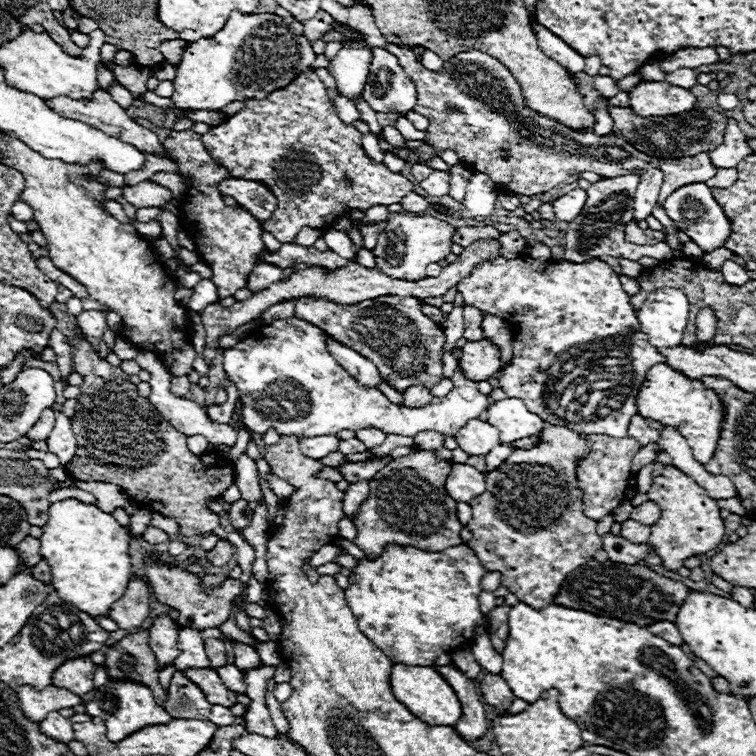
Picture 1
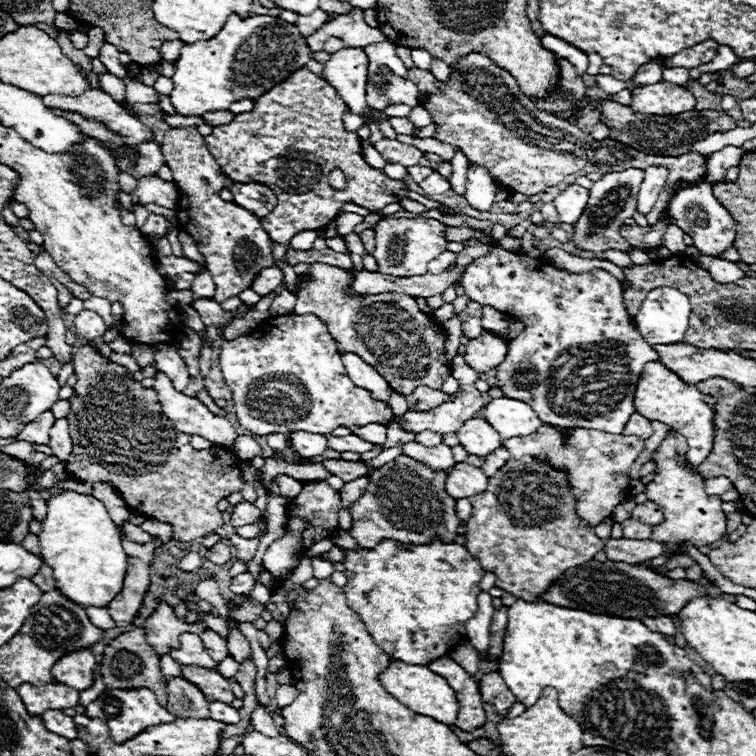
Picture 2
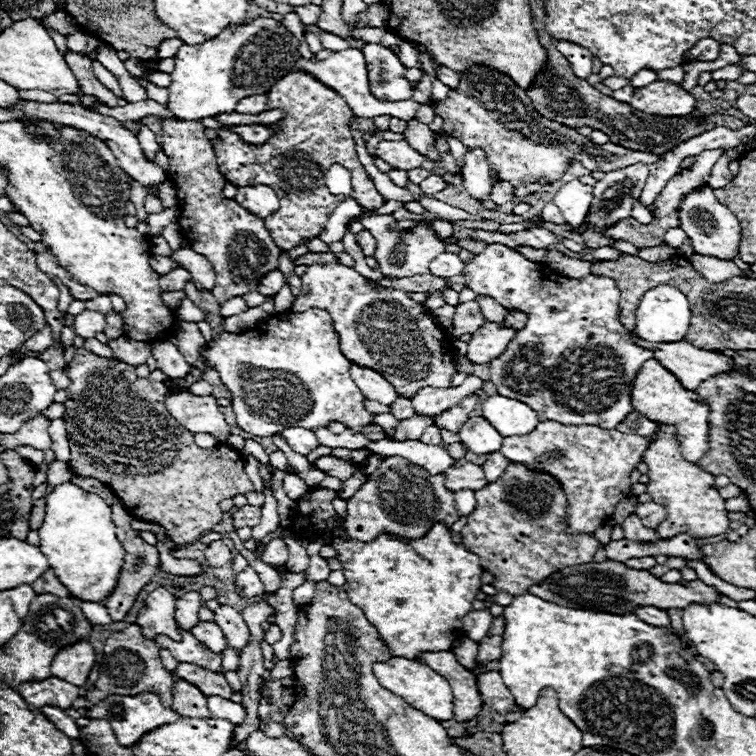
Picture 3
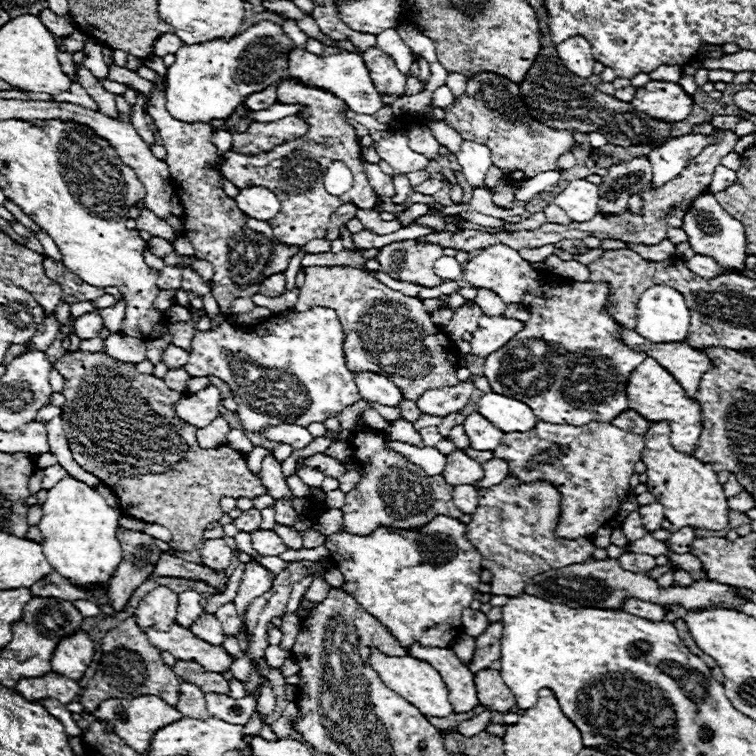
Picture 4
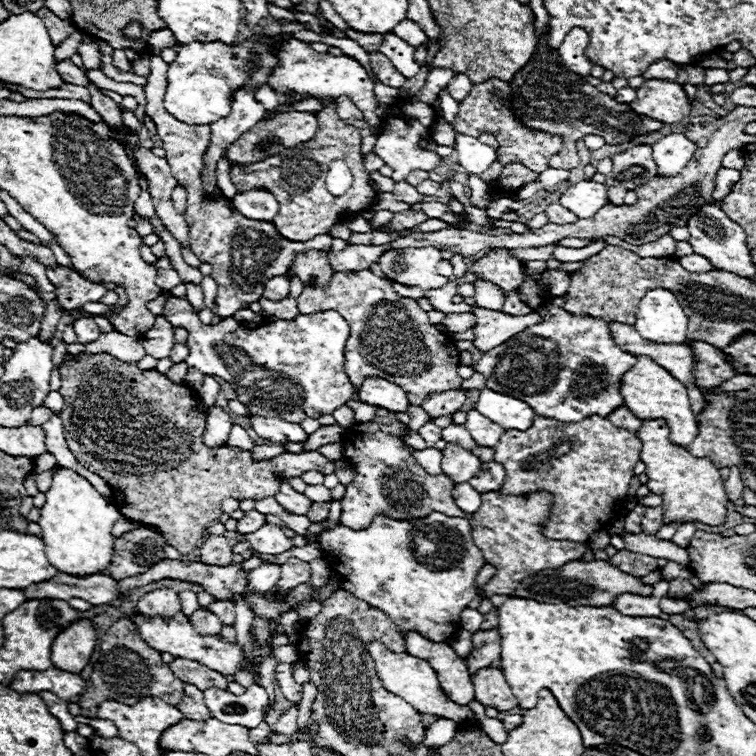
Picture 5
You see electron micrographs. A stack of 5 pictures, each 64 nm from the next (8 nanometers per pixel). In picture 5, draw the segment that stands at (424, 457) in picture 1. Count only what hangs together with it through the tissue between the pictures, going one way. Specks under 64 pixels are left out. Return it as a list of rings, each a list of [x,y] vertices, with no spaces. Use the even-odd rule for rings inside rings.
[[[376,412],[376,420],[364,422],[364,424],[354,424],[350,432],[349,440],[342,440],[344,446],[344,458],[350,462],[354,470],[354,480],[346,486],[346,494],[342,498],[342,514],[340,522],[346,524],[348,528],[366,528],[374,514],[386,514],[386,516],[396,516],[396,518],[420,518],[430,514],[432,510],[444,512],[446,516],[464,516],[464,510],[460,510],[452,498],[452,488],[454,482],[444,474],[444,476],[430,476],[412,456],[412,448],[402,440],[402,434],[408,428],[390,412]]]

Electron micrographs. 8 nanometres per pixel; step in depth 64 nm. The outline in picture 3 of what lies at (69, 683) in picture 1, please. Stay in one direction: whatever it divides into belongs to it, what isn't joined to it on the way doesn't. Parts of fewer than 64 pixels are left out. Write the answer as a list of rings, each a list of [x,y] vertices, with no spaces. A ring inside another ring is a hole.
[[[78,640],[70,646],[64,646],[52,662],[52,676],[58,676],[74,686],[86,684],[88,672],[94,664],[94,648],[86,640]]]

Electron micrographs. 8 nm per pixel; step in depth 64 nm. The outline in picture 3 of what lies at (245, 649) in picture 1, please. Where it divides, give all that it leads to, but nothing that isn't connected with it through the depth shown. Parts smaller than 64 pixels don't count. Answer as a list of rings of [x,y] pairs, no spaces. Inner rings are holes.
[[[220,606],[216,612],[214,612],[214,620],[218,622],[218,626],[222,628],[228,644],[232,648],[238,648],[242,650],[246,646],[246,642],[250,640],[250,632],[246,628],[246,622],[242,620],[240,612],[236,612],[232,606]]]

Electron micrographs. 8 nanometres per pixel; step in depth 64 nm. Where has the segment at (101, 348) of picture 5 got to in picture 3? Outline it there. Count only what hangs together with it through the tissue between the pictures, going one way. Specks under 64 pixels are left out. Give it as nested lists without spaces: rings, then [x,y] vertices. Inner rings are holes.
[[[126,336],[108,340],[108,346],[112,348],[114,356],[116,356],[120,362],[126,362],[126,364],[132,364],[132,366],[144,364],[146,358],[150,356],[150,344],[148,344],[148,342],[128,340]]]

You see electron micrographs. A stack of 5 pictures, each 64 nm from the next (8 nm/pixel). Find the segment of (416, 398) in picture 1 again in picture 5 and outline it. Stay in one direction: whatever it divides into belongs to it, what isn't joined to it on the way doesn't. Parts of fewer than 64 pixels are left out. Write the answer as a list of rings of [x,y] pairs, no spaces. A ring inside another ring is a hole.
[[[454,390],[454,392],[442,392],[442,394],[434,394],[428,400],[424,400],[422,408],[430,414],[430,418],[438,418],[444,414],[454,414],[458,412],[466,402],[466,394],[462,390]]]

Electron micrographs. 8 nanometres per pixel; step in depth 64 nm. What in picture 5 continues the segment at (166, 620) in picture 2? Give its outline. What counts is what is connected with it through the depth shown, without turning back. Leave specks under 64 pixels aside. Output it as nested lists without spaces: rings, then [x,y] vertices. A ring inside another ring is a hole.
[[[152,590],[140,598],[136,610],[142,612],[144,616],[158,614],[168,618],[180,610],[180,600],[178,600],[178,594],[172,590]]]

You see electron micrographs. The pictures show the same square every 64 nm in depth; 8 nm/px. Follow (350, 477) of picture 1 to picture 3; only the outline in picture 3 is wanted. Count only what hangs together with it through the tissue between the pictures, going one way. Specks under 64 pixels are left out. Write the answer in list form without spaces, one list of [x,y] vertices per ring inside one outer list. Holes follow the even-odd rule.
[[[320,456],[318,460],[312,462],[318,470],[322,470],[324,474],[328,476],[336,476],[340,480],[346,480],[350,478],[354,472],[356,472],[356,466],[350,464],[350,462],[344,462],[340,458],[334,458],[334,456]]]

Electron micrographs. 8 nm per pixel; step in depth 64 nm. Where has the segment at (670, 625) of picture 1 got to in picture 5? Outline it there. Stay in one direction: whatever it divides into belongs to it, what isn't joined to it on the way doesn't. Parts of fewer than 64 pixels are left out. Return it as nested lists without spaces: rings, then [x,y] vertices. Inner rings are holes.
[[[660,580],[654,584],[654,590],[650,596],[640,596],[640,594],[620,594],[614,600],[614,608],[618,612],[626,612],[626,616],[660,616],[662,610],[658,602],[666,596],[668,592],[668,580]]]

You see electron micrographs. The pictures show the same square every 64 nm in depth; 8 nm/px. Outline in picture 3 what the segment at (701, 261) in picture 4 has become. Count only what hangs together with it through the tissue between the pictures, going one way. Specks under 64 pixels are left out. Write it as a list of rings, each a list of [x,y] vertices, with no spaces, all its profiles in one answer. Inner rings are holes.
[[[694,254],[690,256],[690,264],[708,280],[708,282],[722,282],[732,276],[742,276],[742,270],[734,262],[714,260],[714,256]]]

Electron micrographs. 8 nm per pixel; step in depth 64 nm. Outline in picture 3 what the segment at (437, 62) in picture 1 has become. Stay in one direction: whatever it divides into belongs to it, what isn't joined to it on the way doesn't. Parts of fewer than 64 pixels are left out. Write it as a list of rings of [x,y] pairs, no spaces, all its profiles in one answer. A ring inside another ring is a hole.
[[[440,66],[440,70],[438,70],[438,80],[440,80],[442,84],[450,86],[452,90],[456,90],[456,88],[460,86],[460,74],[456,74],[454,70],[448,70],[448,68],[442,68],[442,66]]]

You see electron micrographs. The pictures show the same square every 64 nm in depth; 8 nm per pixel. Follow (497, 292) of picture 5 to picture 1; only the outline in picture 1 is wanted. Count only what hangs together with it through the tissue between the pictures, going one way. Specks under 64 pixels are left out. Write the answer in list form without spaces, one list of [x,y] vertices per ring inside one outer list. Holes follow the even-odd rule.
[[[486,314],[484,320],[482,320],[482,330],[484,330],[484,336],[488,340],[492,340],[494,344],[500,346],[500,352],[502,352],[502,364],[506,360],[510,360],[512,356],[512,332],[510,332],[510,324],[506,320],[500,320],[498,316],[492,316],[492,314]]]

